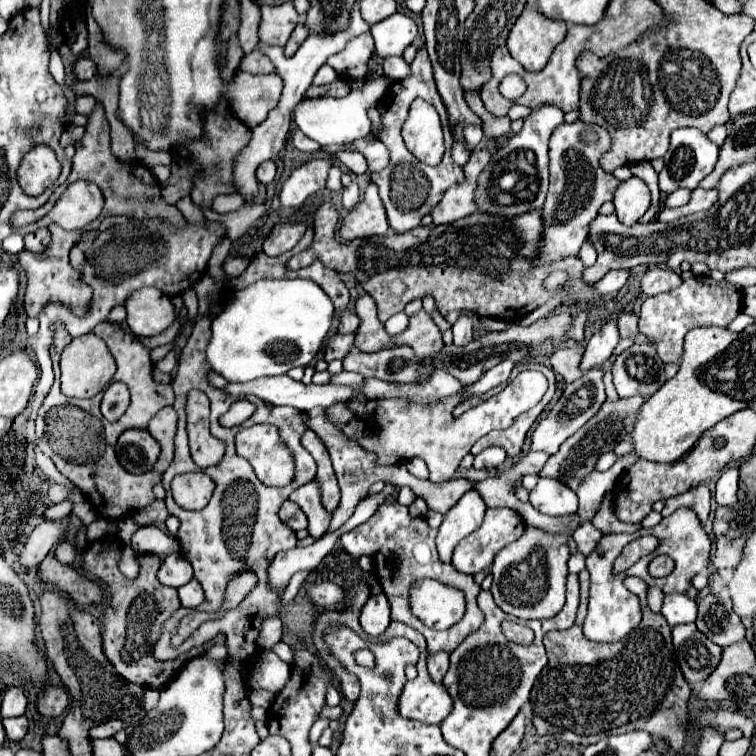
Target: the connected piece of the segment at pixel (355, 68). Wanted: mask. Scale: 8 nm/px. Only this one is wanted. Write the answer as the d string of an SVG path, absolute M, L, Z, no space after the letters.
M363 34L353 38L345 50L331 56L327 64L335 68L341 76L347 78L363 78L367 72L367 60L371 58L371 52L375 50L371 34Z

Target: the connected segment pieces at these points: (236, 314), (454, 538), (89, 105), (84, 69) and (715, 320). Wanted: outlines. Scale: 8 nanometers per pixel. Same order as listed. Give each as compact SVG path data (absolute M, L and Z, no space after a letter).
M295 278L295 280L257 280L255 284L249 284L247 288L239 290L239 292L233 292L233 298L229 300L229 304L223 308L223 312L213 320L211 324L211 340L207 344L207 364L211 366L213 372L221 374L227 382L249 382L249 380L255 380L255 378L261 378L261 376L275 376L275 374L285 374L289 368L293 366L307 366L315 356L317 352L321 350L325 338L327 338L327 332L331 328L331 322L333 322L333 314L335 314L335 308L329 300L329 296L311 280L303 280L303 278Z
M471 490L463 494L461 500L443 516L437 534L437 552L443 562L451 562L451 554L457 542L481 526L485 510L487 506L479 492Z
M79 96L77 98L77 114L83 114L83 116L89 116L89 112L93 112L95 108L95 98L93 96Z
M79 58L77 60L75 74L79 80L89 80L95 76L95 72L97 72L97 68L95 68L95 62L91 58Z
M693 276L679 288L651 296L643 302L639 314L639 330L655 346L663 364L677 364L683 354L683 338L689 330L699 326L727 326L741 312L741 290L729 282L715 282L713 278Z

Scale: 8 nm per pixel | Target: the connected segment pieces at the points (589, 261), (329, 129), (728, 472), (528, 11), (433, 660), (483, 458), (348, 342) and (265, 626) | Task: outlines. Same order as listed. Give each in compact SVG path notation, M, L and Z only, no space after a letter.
M585 242L585 244L581 246L579 258L583 260L583 266L593 266L593 264L595 264L597 254L595 254L595 248L593 248L593 244L591 244L591 242Z
M387 78L365 82L365 90L349 92L345 98L304 98L294 109L294 122L305 136L319 142L319 146L343 146L349 140L365 138L371 132L371 120L367 118L367 108L377 104L387 90Z
M729 466L721 472L719 480L717 480L717 486L715 486L715 500L721 504L721 506L731 506L735 504L735 498L737 498L737 478L739 478L739 472L735 466Z
M525 6L525 12L507 36L507 48L525 70L537 72L547 64L553 48L565 38L565 26L567 24L559 24L559 20L539 16L537 8Z
M445 652L435 654L435 656L429 656L429 658L427 658L427 670L429 670L431 680L441 682L443 674L447 672L447 666L449 666L449 654L445 654Z
M491 446L491 448L485 448L483 452L479 452L477 456L475 456L475 462L473 462L473 466L475 468L499 468L503 462L505 462L505 452L503 452L503 448L499 448L499 446Z
M335 334L327 340L325 344L325 360L335 360L343 358L353 346L353 334Z
M271 616L261 624L261 632L257 638L257 646L261 650L271 650L281 640L281 620L279 616Z

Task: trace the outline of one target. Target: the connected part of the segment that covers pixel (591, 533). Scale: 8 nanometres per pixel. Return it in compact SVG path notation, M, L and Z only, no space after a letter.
M585 522L573 532L573 540L577 542L579 552L583 552L587 556L589 552L593 552L597 542L601 540L601 532L595 530L595 526L591 526L591 522Z

